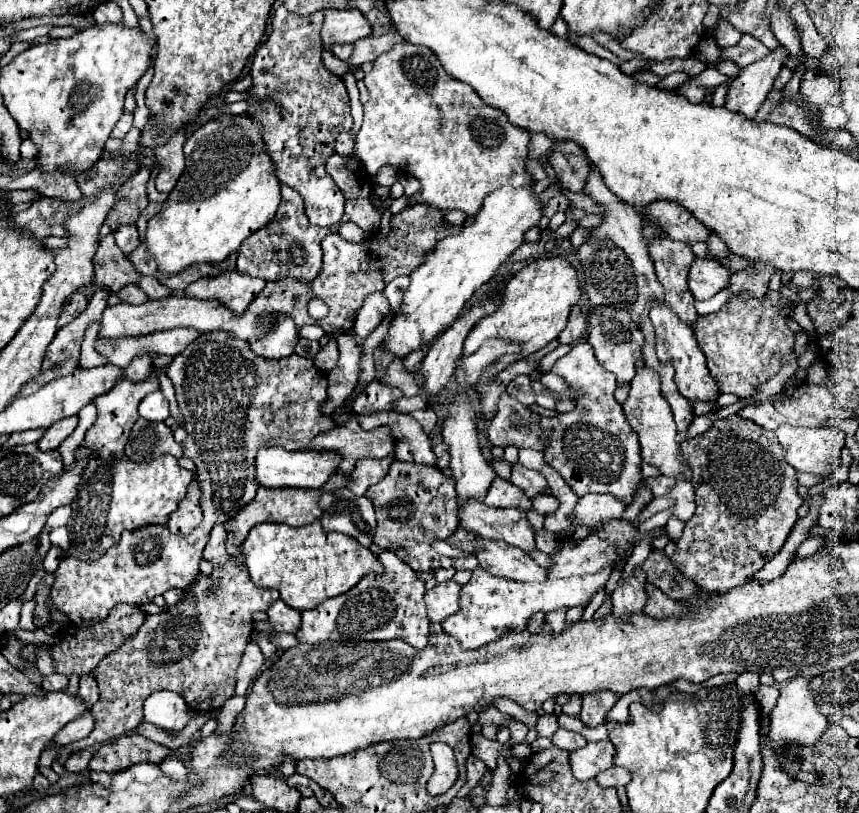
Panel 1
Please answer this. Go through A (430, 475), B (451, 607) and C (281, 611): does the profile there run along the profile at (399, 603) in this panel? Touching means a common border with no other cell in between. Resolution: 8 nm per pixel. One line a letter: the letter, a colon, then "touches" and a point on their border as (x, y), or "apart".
A: touches (410, 566)
B: touches (425, 607)
C: touches (299, 623)

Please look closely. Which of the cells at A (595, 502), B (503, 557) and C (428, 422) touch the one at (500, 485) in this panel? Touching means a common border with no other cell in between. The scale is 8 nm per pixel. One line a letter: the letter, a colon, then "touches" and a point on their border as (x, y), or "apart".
A: apart
B: apart
C: apart

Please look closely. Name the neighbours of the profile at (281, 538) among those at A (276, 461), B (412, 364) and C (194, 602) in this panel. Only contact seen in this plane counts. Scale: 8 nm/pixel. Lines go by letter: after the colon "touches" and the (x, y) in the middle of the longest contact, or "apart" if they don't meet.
A: apart
B: apart
C: touches (260, 586)

